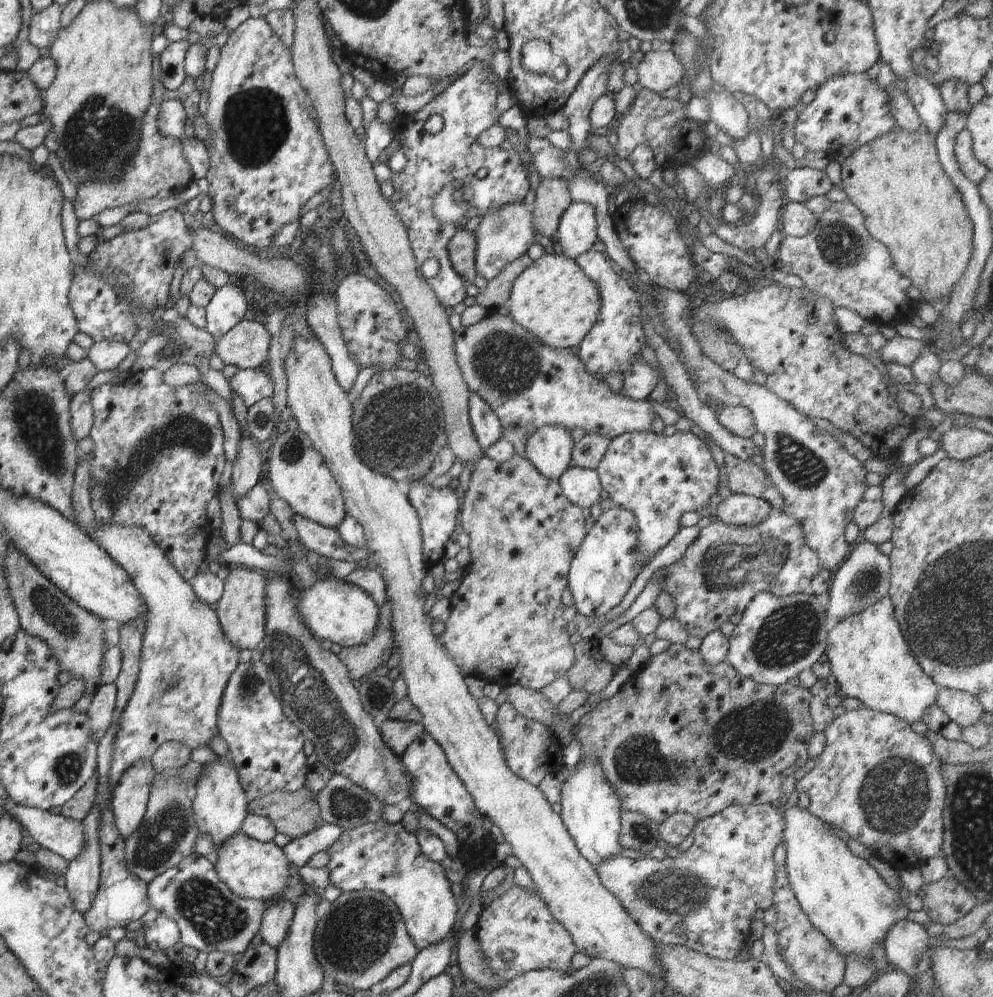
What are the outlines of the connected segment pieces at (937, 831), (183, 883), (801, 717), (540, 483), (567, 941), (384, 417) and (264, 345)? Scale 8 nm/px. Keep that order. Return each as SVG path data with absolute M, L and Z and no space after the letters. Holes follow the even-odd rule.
M861 706L859 709L849 710L844 715L836 717L832 721L832 724L824 731L826 746L824 746L822 753L815 758L814 768L806 773L801 780L796 782L795 788L799 792L806 792L806 794L808 794L810 797L810 806L808 810L827 825L833 824L844 830L844 832L848 832L854 840L858 840L858 842L865 844L872 852L876 850L876 852L882 856L882 860L884 860L884 858L892 860L892 857L896 856L900 858L900 862L906 864L906 866L919 867L920 864L924 864L924 860L935 857L941 852L943 845L943 810L945 805L946 785L941 775L942 762L935 755L932 745L924 734L916 733L910 725L909 722L895 717L893 714L879 713L864 706Z
M195 852L184 857L178 866L153 878L147 885L151 909L174 920L179 926L182 944L200 952L216 950L241 955L252 946L252 938L260 930L268 905L263 900L244 898L232 892L216 874L213 858Z
M671 644L664 652L651 655L648 664L632 673L620 692L612 698L596 703L588 713L581 717L578 726L580 731L577 739L582 744L581 757L584 755L596 755L601 764L604 776L614 787L620 799L622 810L638 811L645 814L650 820L660 824L671 814L685 812L691 814L696 821L708 818L730 805L759 805L771 803L774 800L785 799L782 791L784 778L794 772L802 770L802 766L808 760L808 744L810 738L816 733L810 712L809 702L813 697L811 689L806 689L800 684L799 677L794 677L781 685L767 685L757 683L751 678L741 675L731 664L724 661L717 665L708 664L700 654L699 649L691 650L685 645Z
M515 453L506 462L497 463L484 454L473 465L458 518L463 532L470 537L471 557L464 568L462 583L451 595L451 613L444 631L437 638L450 658L468 660L474 676L486 676L488 670L494 678L500 678L502 674L496 672L508 674L528 664L534 680L518 680L518 683L540 691L553 680L564 678L575 661L575 650L566 631L567 621L562 617L565 607L562 592L568 586L572 559L587 533L584 514L564 496L558 481L540 474L523 455Z
M514 884L480 911L474 929L485 959L501 979L509 981L536 969L565 973L573 970L570 966L572 956L577 952L576 945L562 923L552 916L538 892L527 891ZM507 950L516 954L511 962L502 960L502 953Z
M399 366L376 372L367 382L360 396L352 399L351 405L354 444L358 456L366 466L381 475L393 478L404 487L424 476L430 477L434 458L442 448L448 446L441 400L430 377Z
M242 319L219 339L215 352L225 365L256 370L266 363L270 337L260 321Z

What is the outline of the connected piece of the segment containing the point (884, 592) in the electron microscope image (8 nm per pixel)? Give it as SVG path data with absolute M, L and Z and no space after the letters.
M866 539L853 544L848 556L833 572L833 581L829 588L830 598L826 608L827 616L839 621L889 596L890 577L891 566L888 555L881 553L874 543Z

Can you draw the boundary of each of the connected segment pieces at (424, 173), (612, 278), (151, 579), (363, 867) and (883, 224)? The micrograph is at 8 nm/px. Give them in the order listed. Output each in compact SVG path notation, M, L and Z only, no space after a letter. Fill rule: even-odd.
M476 61L472 68L465 72L455 82L450 84L441 94L436 95L426 105L415 113L399 113L396 120L399 121L397 139L394 137L395 146L400 145L400 152L407 158L406 166L402 172L391 172L391 181L394 193L391 196L391 205L398 218L407 230L408 238L416 256L416 266L420 270L420 264L424 264L428 258L434 258L438 262L440 269L434 277L426 278L425 281L436 293L440 304L446 306L456 306L464 302L466 298L466 281L454 270L447 251L448 243L456 232L465 228L468 220L473 216L484 217L487 213L498 210L506 205L524 201L524 197L530 190L528 177L530 168L525 167L520 161L519 154L514 150L507 151L501 147L485 147L477 140L481 134L491 126L499 122L501 113L497 108L497 97L499 92L495 87L495 80L500 79L494 74L492 67L483 61ZM432 114L442 116L443 129L440 133L431 135L424 131L424 123ZM464 181L471 186L473 198L468 212L462 217L460 222L454 224L444 224L434 218L431 206L433 196L443 189L449 182Z
M590 249L579 254L574 260L576 264L598 286L601 294L600 307L595 325L587 332L579 344L579 359L585 369L592 375L601 376L607 372L624 372L631 362L641 356L640 347L647 339L641 325L641 306L639 294L623 272L616 272L605 253Z
M96 521L93 533L88 535L92 537L104 550L108 553L124 570L128 573L131 578L133 585L139 590L140 596L144 599L147 606L147 613L144 618L144 624L141 626L143 633L143 641L141 648L141 655L139 658L139 673L136 679L134 690L132 691L131 697L129 698L126 708L121 712L119 716L119 725L117 726L117 737L115 740L115 751L113 752L113 759L111 762L111 769L109 772L109 787L111 790L113 786L120 780L121 774L129 767L132 763L138 762L140 759L150 760L151 756L156 752L156 749L164 742L178 741L188 745L191 750L196 747L202 747L210 741L211 738L218 735L217 732L217 710L220 706L221 698L224 694L224 689L228 684L230 675L236 670L237 664L240 660L240 650L238 650L227 638L224 636L222 627L219 623L214 608L204 604L196 596L194 589L190 586L189 581L184 580L180 573L176 570L176 567L168 560L168 557L164 554L164 551L152 540L152 535L141 526L138 525L119 525L118 523L107 523L104 521Z
M378 819L376 822L367 822L359 827L354 827L352 829L343 830L340 838L336 840L332 846L329 846L326 849L330 860L328 864L325 866L329 872L330 881L328 884L332 886L336 886L336 888L340 888L340 890L345 892L352 892L352 891L361 891L364 889L368 889L371 891L378 891L380 893L384 893L387 897L398 907L399 913L402 915L403 921L405 922L405 929L407 933L410 935L410 938L415 942L415 945L420 949L426 948L428 945L443 941L445 936L452 934L452 930L458 927L458 918L462 910L456 905L456 900L454 895L452 894L452 890L450 889L451 882L448 881L446 877L446 873L442 865L439 862L434 862L430 860L425 854L422 852L420 845L418 844L417 838L415 833L411 833L406 831L406 828L399 822L399 823L388 823L384 819Z
M924 126L919 131L894 127L891 132L854 150L844 160L840 186L848 200L865 216L868 232L888 247L895 267L922 291L922 300L932 306L936 306L943 296L943 302L948 302L952 287L963 277L973 251L973 222L959 190L944 172L935 138Z

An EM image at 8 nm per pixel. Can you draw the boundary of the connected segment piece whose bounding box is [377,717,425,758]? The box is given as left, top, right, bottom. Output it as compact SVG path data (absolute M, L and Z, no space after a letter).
M390 717L378 721L377 726L386 746L389 746L400 758L409 742L425 731L423 723L402 722Z

